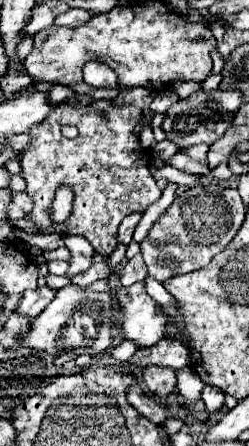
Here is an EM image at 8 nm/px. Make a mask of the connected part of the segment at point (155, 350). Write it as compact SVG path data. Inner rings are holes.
M163 339L155 347L141 347L137 353L131 357L131 363L139 367L147 365L163 365L163 367L173 367L175 371L189 367L189 347L187 343L179 339Z

